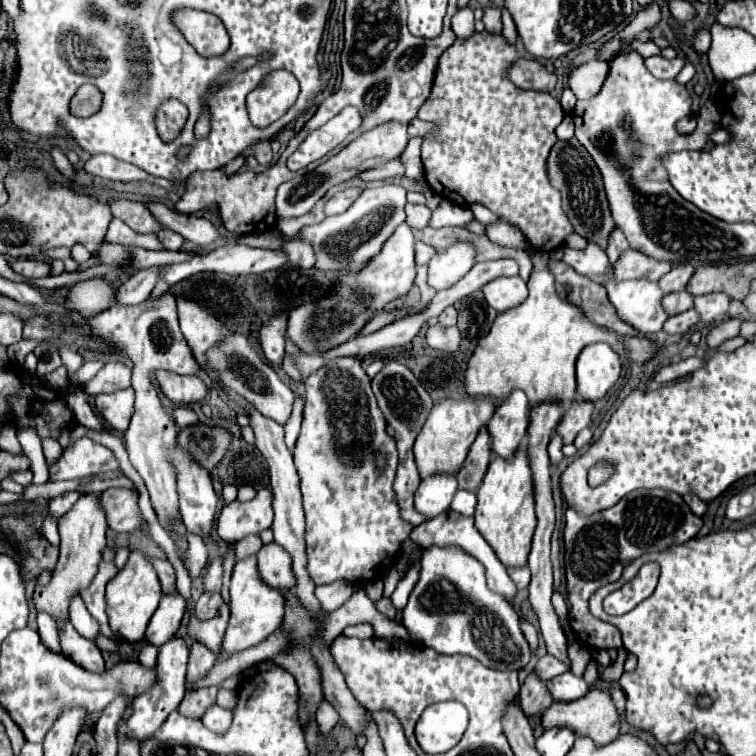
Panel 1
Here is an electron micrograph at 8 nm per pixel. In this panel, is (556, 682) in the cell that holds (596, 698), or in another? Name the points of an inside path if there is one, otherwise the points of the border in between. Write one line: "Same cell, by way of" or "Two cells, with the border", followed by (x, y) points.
Two cells, with the border (554, 701), (567, 702), (580, 699), (581, 697), (583, 697), (583, 695), (586, 695), (589, 692), (589, 689), (591, 687)

